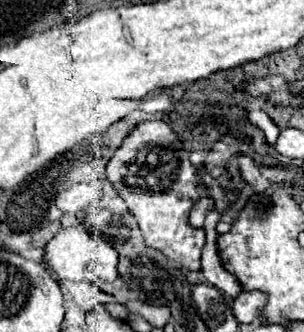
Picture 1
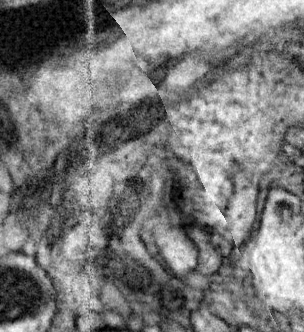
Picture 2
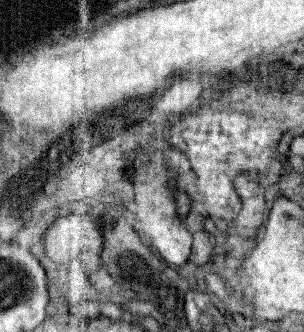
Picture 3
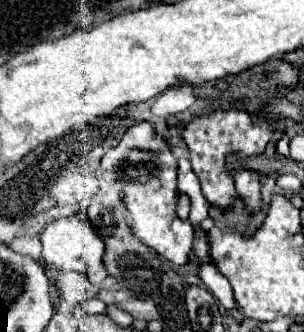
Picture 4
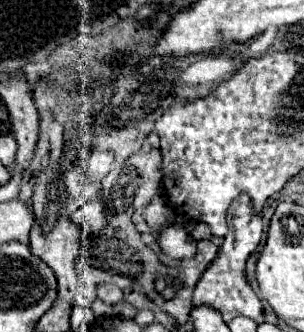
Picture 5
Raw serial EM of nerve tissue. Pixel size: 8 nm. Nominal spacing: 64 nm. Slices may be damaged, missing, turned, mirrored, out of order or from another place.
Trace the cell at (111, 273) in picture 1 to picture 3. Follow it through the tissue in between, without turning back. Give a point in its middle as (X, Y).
(73, 239)

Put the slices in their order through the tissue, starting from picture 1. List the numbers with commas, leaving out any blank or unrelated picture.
1, 4, 3, 2, 5

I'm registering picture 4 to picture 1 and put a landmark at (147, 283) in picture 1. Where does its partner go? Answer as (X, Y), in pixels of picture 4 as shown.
(134, 279)

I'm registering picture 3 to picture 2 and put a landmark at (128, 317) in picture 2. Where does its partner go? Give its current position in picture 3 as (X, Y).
(122, 306)

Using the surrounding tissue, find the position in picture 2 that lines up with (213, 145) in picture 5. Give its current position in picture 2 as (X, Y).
(207, 134)

